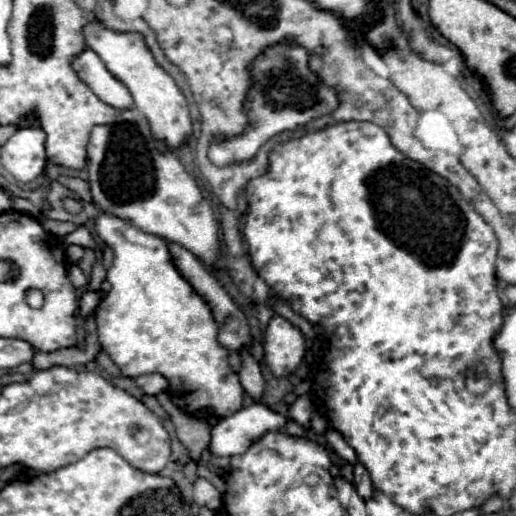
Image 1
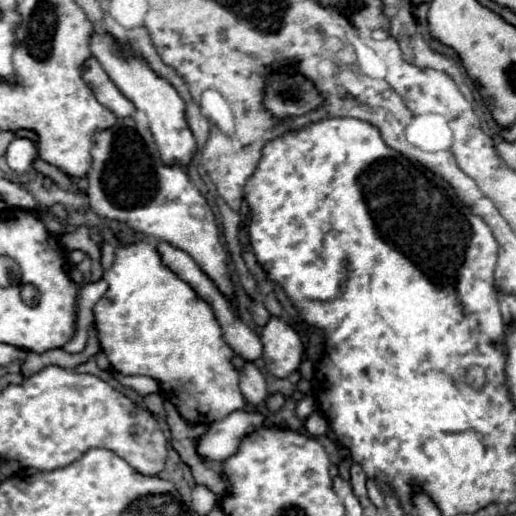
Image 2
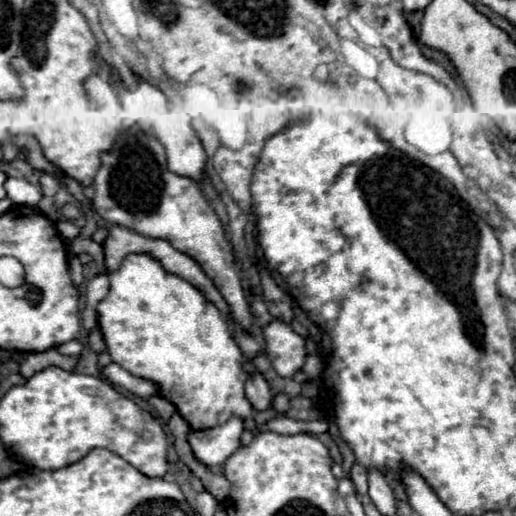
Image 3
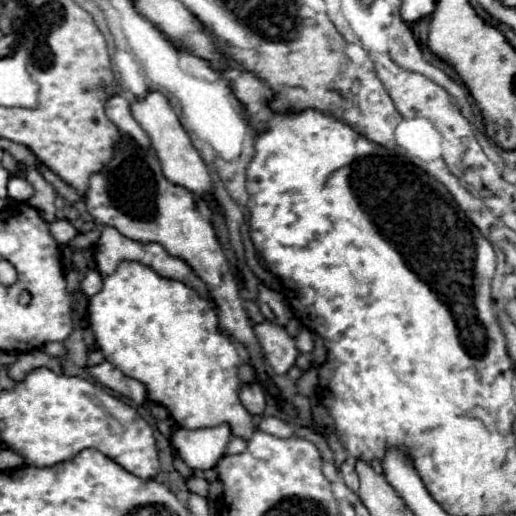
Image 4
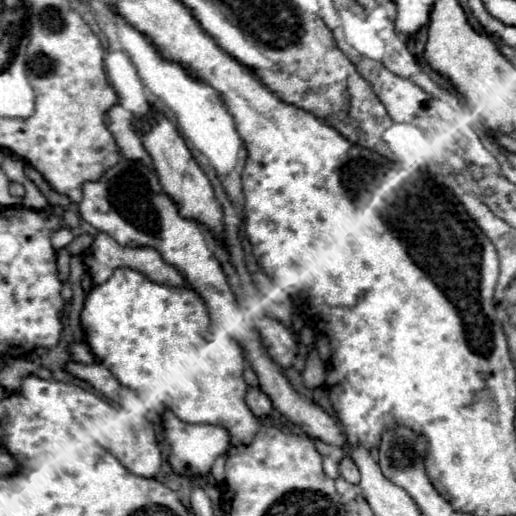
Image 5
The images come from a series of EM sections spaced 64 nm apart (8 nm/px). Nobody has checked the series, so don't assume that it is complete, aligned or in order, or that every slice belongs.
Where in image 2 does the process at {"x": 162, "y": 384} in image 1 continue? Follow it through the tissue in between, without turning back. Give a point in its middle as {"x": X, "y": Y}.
{"x": 144, "y": 385}

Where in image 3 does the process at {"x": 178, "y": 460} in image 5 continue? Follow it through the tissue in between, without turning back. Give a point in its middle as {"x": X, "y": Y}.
{"x": 213, "y": 447}

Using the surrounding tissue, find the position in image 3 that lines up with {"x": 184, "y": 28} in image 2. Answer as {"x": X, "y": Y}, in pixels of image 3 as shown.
{"x": 178, "y": 28}

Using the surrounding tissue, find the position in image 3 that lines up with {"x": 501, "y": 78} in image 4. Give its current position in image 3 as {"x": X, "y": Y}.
{"x": 495, "y": 79}

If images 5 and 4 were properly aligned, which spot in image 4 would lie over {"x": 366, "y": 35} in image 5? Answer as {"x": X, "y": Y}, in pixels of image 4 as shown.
{"x": 371, "y": 31}

